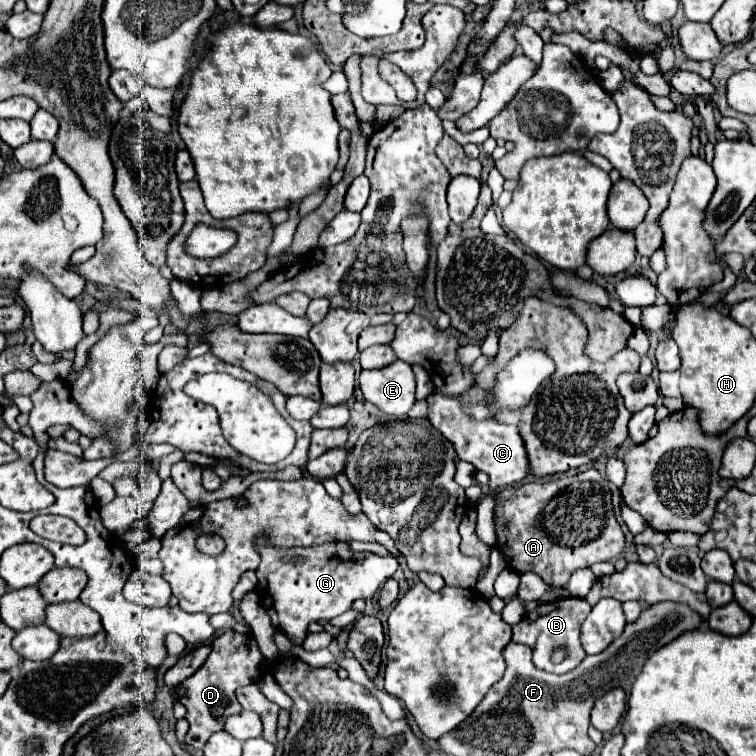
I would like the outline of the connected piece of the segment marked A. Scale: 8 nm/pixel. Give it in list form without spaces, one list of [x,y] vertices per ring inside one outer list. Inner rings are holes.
[[[586,470],[582,474],[576,474],[576,476],[562,476],[562,478],[556,478],[552,482],[546,482],[546,484],[522,484],[522,486],[510,486],[510,488],[504,488],[502,492],[498,492],[494,496],[494,526],[496,526],[496,536],[498,536],[498,550],[504,554],[504,560],[506,564],[516,570],[516,572],[536,572],[546,584],[552,584],[552,586],[566,586],[568,584],[568,578],[572,576],[574,570],[578,568],[588,568],[592,566],[594,562],[604,562],[604,560],[612,560],[612,558],[618,558],[624,550],[624,532],[620,528],[620,524],[616,522],[616,516],[614,516],[614,508],[612,508],[612,496],[610,496],[610,486],[608,486],[608,480],[598,472],[598,470]]]

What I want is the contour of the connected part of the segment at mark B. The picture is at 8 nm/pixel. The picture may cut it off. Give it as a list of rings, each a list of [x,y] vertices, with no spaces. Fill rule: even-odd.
[[[558,598],[554,602],[546,602],[546,604],[538,604],[534,610],[526,612],[524,618],[512,628],[512,642],[520,642],[520,644],[536,644],[534,646],[534,666],[546,672],[554,672],[554,674],[564,674],[570,672],[572,668],[576,668],[586,652],[580,644],[580,626],[586,620],[586,616],[590,614],[590,604],[584,598]],[[556,646],[566,646],[570,648],[570,654],[566,656],[564,662],[560,664],[552,664],[550,662],[550,654]]]

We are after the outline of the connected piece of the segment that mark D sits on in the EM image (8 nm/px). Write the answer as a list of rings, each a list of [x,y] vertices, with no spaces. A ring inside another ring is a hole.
[[[226,630],[212,642],[212,652],[210,652],[208,660],[204,662],[204,666],[174,690],[176,700],[182,702],[188,710],[186,720],[190,724],[190,730],[186,734],[186,744],[190,744],[194,748],[202,748],[206,744],[208,736],[224,730],[226,716],[242,712],[242,706],[238,704],[234,692],[236,692],[236,688],[258,680],[260,662],[262,662],[262,654],[260,654],[254,638],[244,638],[244,636],[236,634],[234,630]]]

